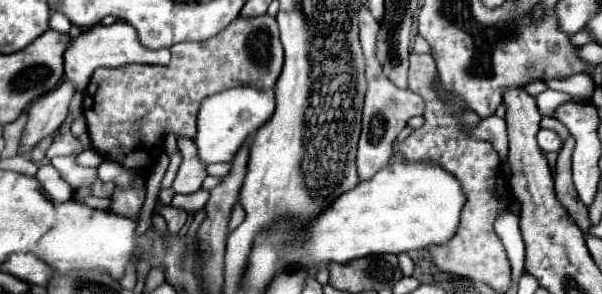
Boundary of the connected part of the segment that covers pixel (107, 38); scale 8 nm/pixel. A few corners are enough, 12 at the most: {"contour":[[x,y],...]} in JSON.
{"contour":[[128,22],[96,24],[64,54],[84,92],[96,68],[168,64],[170,50],[140,44]]}

